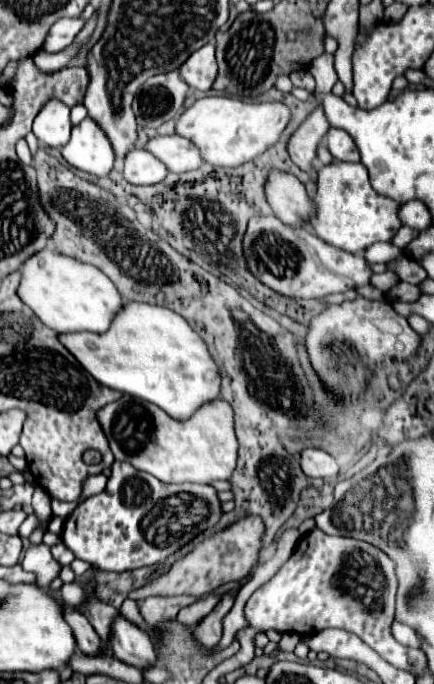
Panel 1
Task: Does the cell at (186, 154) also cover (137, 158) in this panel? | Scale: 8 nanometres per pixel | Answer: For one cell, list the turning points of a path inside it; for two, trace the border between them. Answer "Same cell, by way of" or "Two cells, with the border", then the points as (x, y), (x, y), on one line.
Two cells, with the border (145, 148), (146, 151), (149, 151), (152, 155), (154, 155), (156, 159), (159, 159), (159, 162), (162, 162), (163, 166), (166, 166), (169, 172)

